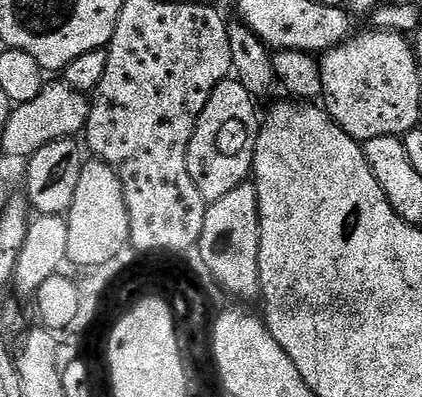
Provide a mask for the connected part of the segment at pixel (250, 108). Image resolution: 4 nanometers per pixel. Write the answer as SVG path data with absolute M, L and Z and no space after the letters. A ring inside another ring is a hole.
M233 78L221 80L208 98L208 106L198 116L192 142L188 146L188 174L207 205L223 198L251 179L254 147L260 127L259 105L252 94Z

